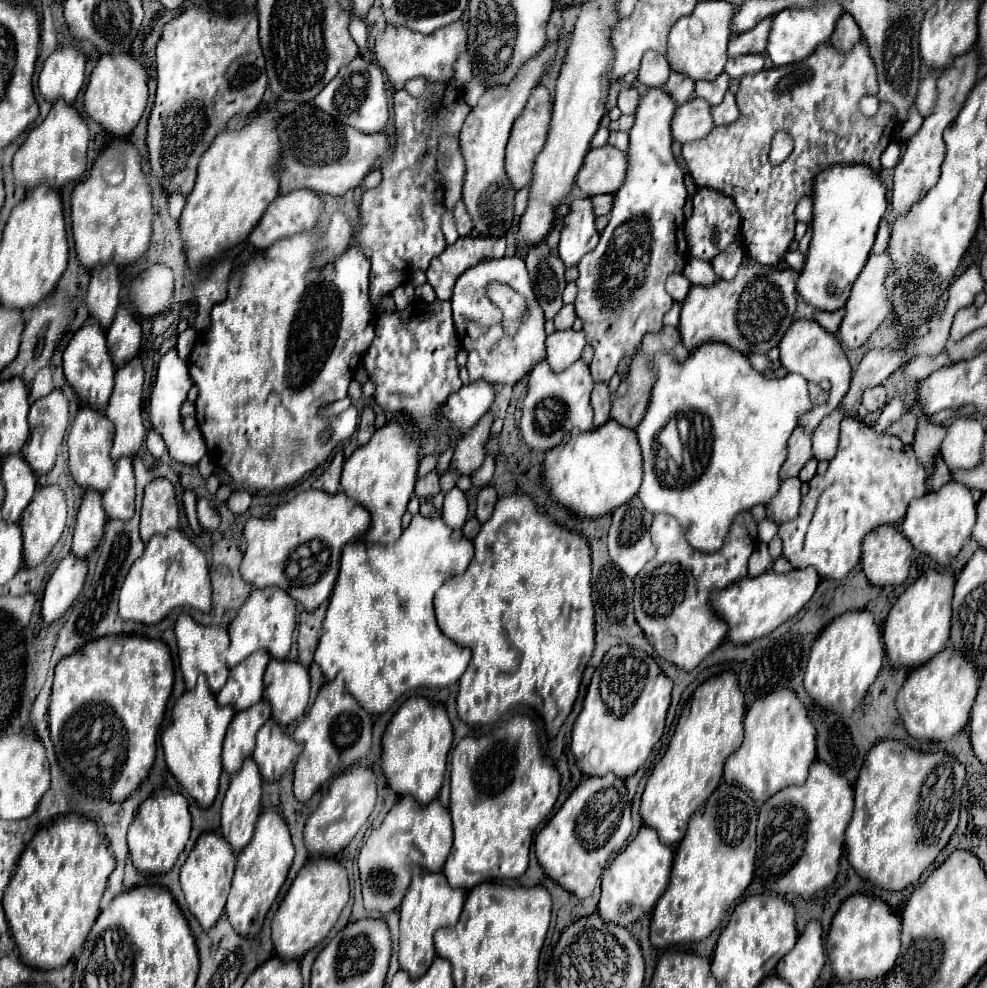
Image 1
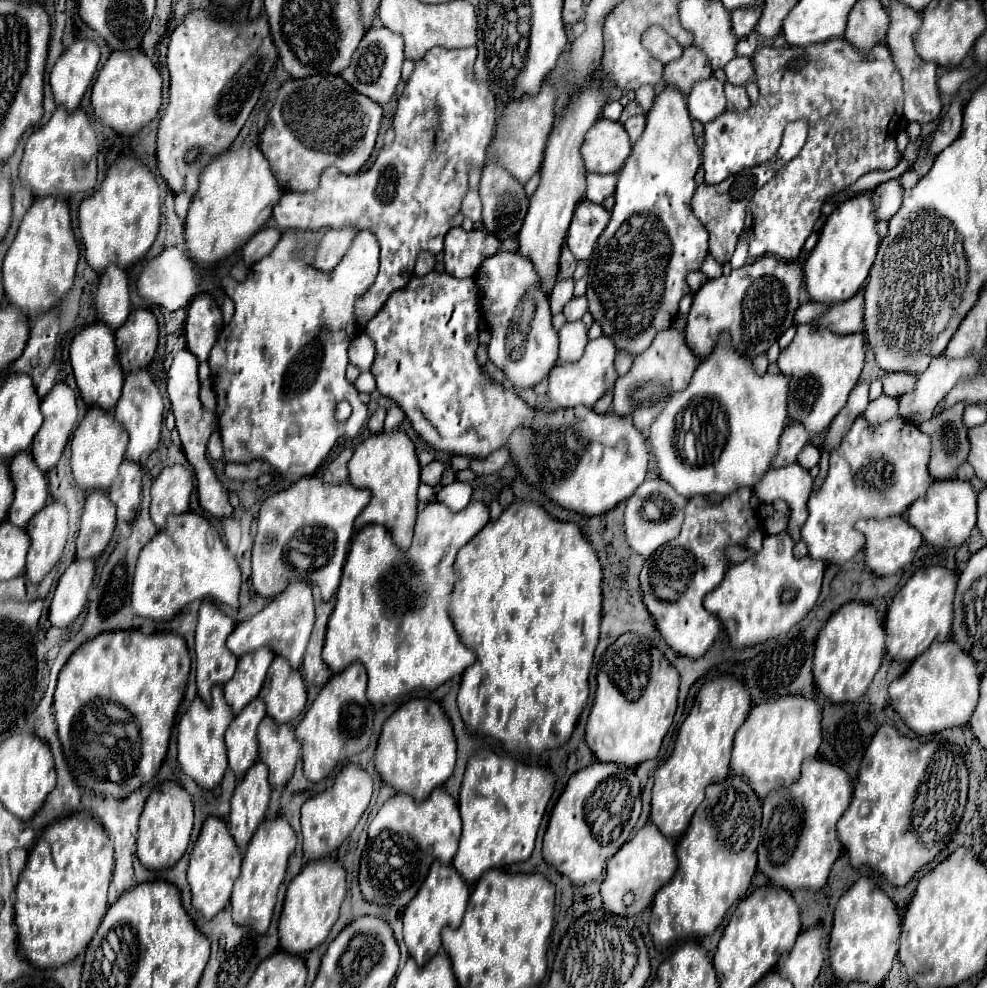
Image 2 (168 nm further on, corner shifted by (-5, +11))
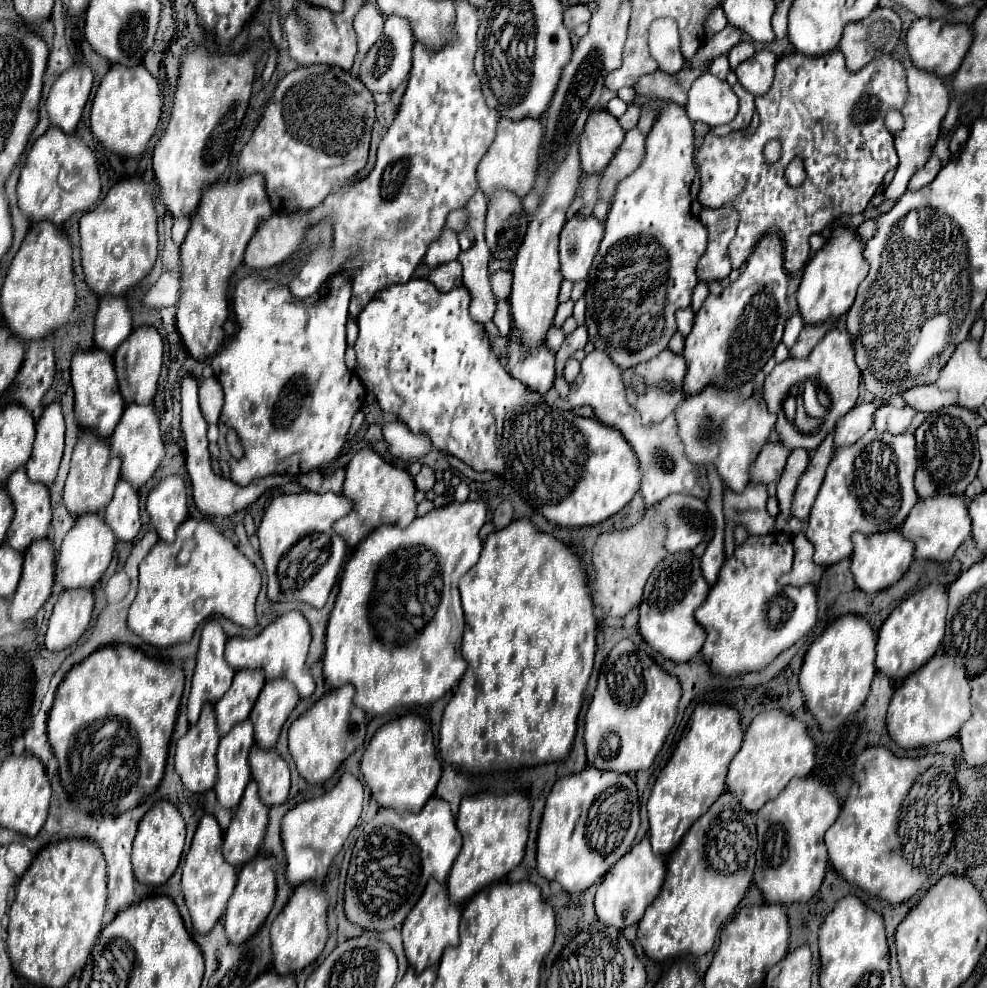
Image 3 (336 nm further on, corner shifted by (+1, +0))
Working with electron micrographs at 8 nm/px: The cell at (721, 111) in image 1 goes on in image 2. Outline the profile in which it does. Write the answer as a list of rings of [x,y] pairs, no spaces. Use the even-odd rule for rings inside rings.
[[[726,84],[724,86],[724,94],[726,94],[726,110],[744,110],[750,106],[750,100],[748,100],[748,94],[744,90],[744,86],[732,86],[732,84]]]

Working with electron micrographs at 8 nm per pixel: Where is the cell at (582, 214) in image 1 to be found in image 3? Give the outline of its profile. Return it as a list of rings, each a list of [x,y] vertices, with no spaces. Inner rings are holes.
[[[572,217],[560,235],[560,273],[568,281],[584,281],[590,273],[598,245],[604,237],[604,223],[596,217]]]

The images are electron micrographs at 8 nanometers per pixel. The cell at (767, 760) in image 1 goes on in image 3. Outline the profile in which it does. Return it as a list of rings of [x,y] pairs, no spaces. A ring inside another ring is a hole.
[[[772,709],[754,717],[744,735],[744,745],[730,761],[728,791],[736,795],[750,813],[756,813],[770,799],[778,797],[794,777],[806,777],[816,761],[816,745],[806,727],[792,715]]]

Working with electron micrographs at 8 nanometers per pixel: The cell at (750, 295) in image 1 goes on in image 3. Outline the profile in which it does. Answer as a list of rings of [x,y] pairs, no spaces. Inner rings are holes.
[[[766,233],[766,237],[754,247],[742,275],[732,281],[722,295],[708,295],[702,309],[696,313],[694,327],[686,337],[684,347],[684,359],[688,365],[684,395],[696,395],[708,385],[716,385],[724,391],[738,391],[744,383],[752,381],[774,355],[788,319],[788,273],[784,269],[782,245],[778,233]]]

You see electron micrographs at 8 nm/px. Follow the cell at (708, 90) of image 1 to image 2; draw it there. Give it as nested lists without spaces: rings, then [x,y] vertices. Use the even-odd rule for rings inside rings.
[[[736,56],[730,64],[726,64],[724,74],[726,74],[726,82],[730,82],[734,86],[742,86],[750,78],[754,78],[754,74],[752,74],[752,60]]]

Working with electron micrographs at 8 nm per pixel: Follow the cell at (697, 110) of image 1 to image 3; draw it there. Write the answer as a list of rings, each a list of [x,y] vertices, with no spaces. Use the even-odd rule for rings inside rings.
[[[710,71],[702,73],[690,87],[686,113],[692,121],[704,121],[710,127],[730,123],[738,111],[738,97],[732,87],[710,75]]]

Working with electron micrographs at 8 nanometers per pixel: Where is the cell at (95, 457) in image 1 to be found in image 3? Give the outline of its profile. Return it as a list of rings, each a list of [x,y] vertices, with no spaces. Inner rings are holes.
[[[84,431],[74,447],[70,473],[64,487],[64,505],[68,513],[74,517],[86,513],[100,513],[110,503],[118,479],[120,479],[120,459],[114,459],[110,455],[108,441],[98,439],[92,431]]]

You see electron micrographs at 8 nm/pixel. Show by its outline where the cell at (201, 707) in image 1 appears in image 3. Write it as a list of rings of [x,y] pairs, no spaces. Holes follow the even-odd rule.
[[[206,703],[202,707],[198,725],[190,727],[188,733],[176,745],[176,771],[178,771],[182,783],[184,783],[184,787],[188,791],[192,791],[192,793],[204,793],[204,791],[208,791],[208,789],[214,787],[218,741],[220,741],[220,735],[218,735],[218,729],[216,729],[214,707],[212,707],[212,713],[210,713],[210,703]]]

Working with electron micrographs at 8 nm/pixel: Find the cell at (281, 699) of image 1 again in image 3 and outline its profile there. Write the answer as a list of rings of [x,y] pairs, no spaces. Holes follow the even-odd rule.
[[[286,679],[268,681],[250,713],[254,725],[254,741],[262,749],[272,749],[280,737],[280,731],[298,703],[298,693]]]

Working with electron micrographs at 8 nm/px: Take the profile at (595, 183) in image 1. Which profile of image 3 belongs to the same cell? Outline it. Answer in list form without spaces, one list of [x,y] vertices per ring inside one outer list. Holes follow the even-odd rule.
[[[606,109],[592,111],[586,121],[584,133],[580,135],[582,171],[588,175],[602,173],[606,163],[610,163],[610,159],[618,151],[622,139],[624,129],[620,127],[616,117],[612,117]]]

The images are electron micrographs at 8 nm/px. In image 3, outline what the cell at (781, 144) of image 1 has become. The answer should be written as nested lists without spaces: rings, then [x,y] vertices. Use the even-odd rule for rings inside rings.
[[[704,207],[700,211],[700,221],[708,227],[708,247],[698,261],[696,273],[700,281],[722,281],[730,275],[730,259],[728,245],[736,235],[738,227],[738,211],[734,207]]]

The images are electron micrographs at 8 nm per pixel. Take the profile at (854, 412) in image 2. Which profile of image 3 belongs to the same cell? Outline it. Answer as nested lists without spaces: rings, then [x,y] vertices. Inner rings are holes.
[[[830,433],[822,445],[816,449],[814,457],[810,459],[810,465],[808,469],[804,471],[804,475],[800,477],[798,481],[798,487],[794,491],[794,499],[792,499],[792,515],[800,521],[808,521],[808,515],[810,515],[810,509],[812,509],[812,503],[816,499],[816,493],[822,485],[822,479],[826,475],[826,467],[830,463],[834,455],[834,435]]]

